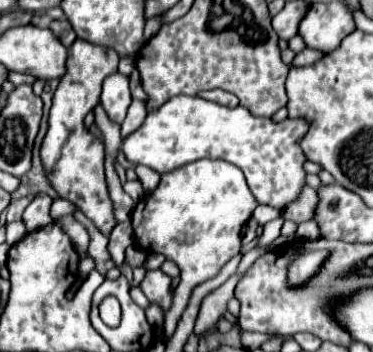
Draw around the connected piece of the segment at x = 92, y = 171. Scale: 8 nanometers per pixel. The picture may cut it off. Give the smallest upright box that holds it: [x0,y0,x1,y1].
[40,39,120,235]

